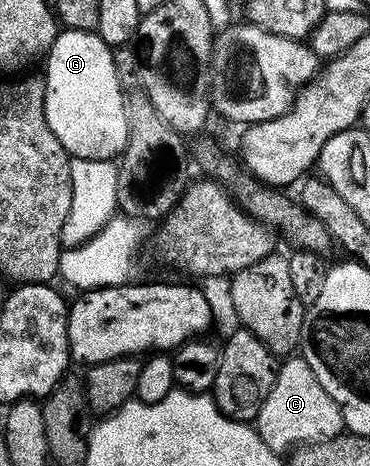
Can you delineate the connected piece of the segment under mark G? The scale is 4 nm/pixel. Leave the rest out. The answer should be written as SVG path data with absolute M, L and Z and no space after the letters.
M63 29L58 32L50 51L45 56L45 121L53 129L53 137L61 141L68 156L85 159L114 160L122 156L127 148L129 125L123 100L123 86L117 77L115 53L95 31L73 31Z

